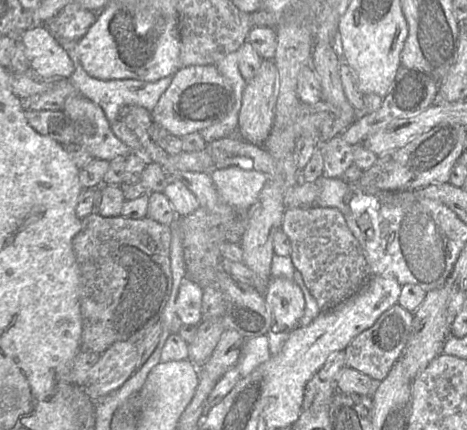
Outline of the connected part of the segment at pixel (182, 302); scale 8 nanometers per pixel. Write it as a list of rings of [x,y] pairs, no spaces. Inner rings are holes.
[[[188,277],[181,281],[176,299],[176,312],[182,324],[198,325],[203,320],[203,290],[197,282]]]

